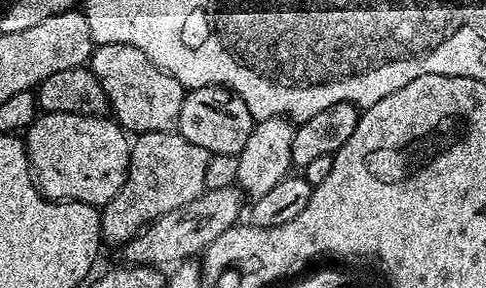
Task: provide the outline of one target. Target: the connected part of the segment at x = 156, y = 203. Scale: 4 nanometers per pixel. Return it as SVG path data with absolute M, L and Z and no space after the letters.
M166 130L165 132L149 132L148 134L140 134L131 143L131 159L129 160L129 168L125 176L125 184L121 184L121 192L117 192L117 196L113 196L113 200L109 200L101 207L99 216L99 232L104 243L116 242L122 244L129 241L130 238L135 237L140 230L158 220L161 216L165 216L165 212L173 212L173 208L181 208L181 204L189 204L189 200L197 200L197 196L203 193L205 184L205 168L209 168L209 160L212 154L205 148L197 148L197 144L189 144L189 140L185 140L178 132Z

